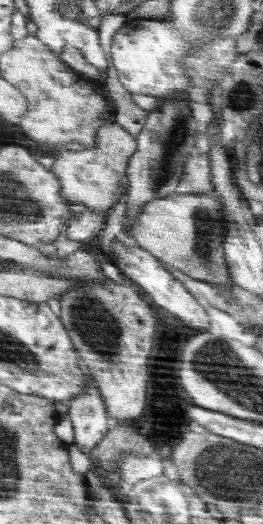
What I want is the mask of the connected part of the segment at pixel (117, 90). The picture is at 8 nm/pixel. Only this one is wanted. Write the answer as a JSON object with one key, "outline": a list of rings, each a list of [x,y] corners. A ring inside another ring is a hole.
{"outline":[[[110,65],[106,72],[107,79],[105,84],[110,91],[116,110],[114,122],[130,133],[130,135],[136,136],[144,128],[146,116],[150,113],[135,104],[132,93],[122,86],[122,82],[118,78],[118,71],[114,66]]]}

